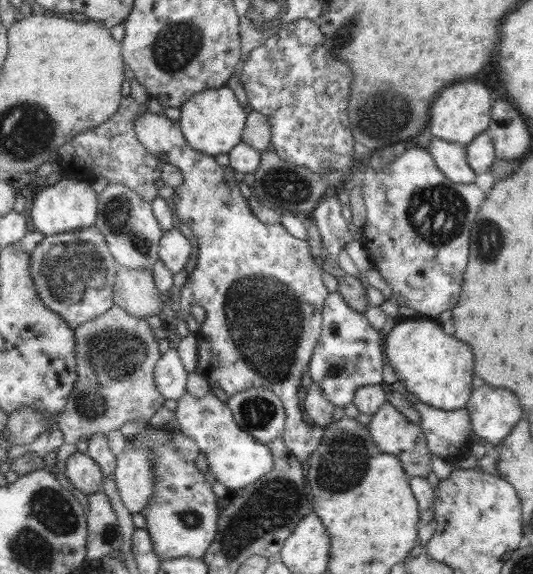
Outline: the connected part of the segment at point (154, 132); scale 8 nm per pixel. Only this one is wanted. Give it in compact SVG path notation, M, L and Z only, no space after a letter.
M145 111L143 115L139 115L135 119L135 134L139 138L139 142L157 158L159 161L165 161L165 163L171 163L179 168L183 175L183 183L174 188L175 194L172 196L170 202L175 207L175 213L183 223L188 223L197 239L197 264L191 274L188 274L186 282L181 288L179 293L179 299L181 299L180 316L181 318L189 316L191 313L191 305L199 305L206 310L206 319L200 324L197 339L197 364L195 367L195 373L197 375L203 375L209 381L209 384L217 383L221 389L223 389L229 397L233 396L241 390L251 388L253 386L265 387L273 390L273 392L281 398L286 414L286 427L282 434L282 441L285 443L286 450L289 451L296 463L309 462L311 453L318 450L320 442L323 440L325 431L324 428L319 425L309 425L303 417L302 403L299 399L299 388L301 385L301 378L303 373L308 370L309 361L313 355L313 349L321 337L321 327L323 325L322 311L325 305L325 299L327 299L327 287L324 284L324 276L326 275L323 268L319 266L311 255L311 250L308 246L308 240L303 238L299 239L287 232L287 229L281 224L268 225L263 223L249 208L247 199L239 191L240 177L230 166L221 166L215 160L214 156L209 156L199 150L193 149L185 139L181 126L178 121L170 120L164 113L157 114L150 111Z

